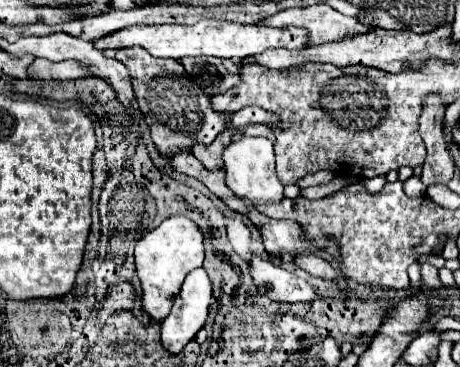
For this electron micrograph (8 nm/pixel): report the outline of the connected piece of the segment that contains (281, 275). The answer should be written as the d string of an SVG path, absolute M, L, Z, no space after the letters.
M254 257L250 267L252 267L252 279L258 291L270 297L272 301L310 303L320 297L318 291L308 281L296 277L294 273L284 271L282 267L276 267L270 261Z

